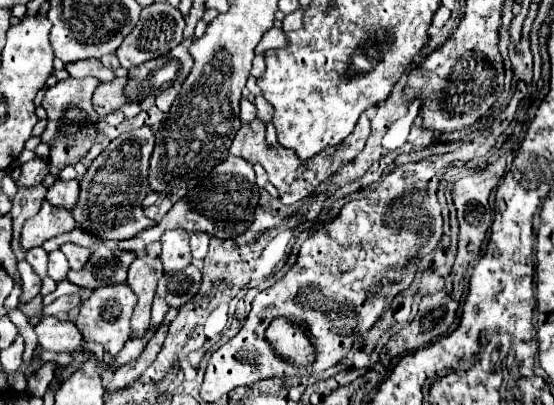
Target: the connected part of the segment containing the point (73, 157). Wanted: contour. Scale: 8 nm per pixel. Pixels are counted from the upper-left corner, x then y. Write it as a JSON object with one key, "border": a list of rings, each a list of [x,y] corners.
{"border":[[[66,78],[58,80],[54,86],[46,88],[42,106],[48,112],[48,126],[42,134],[42,142],[50,144],[50,168],[52,172],[62,170],[64,166],[76,164],[86,152],[94,146],[96,140],[96,122],[98,114],[92,106],[92,94],[100,82],[96,78]]]}

